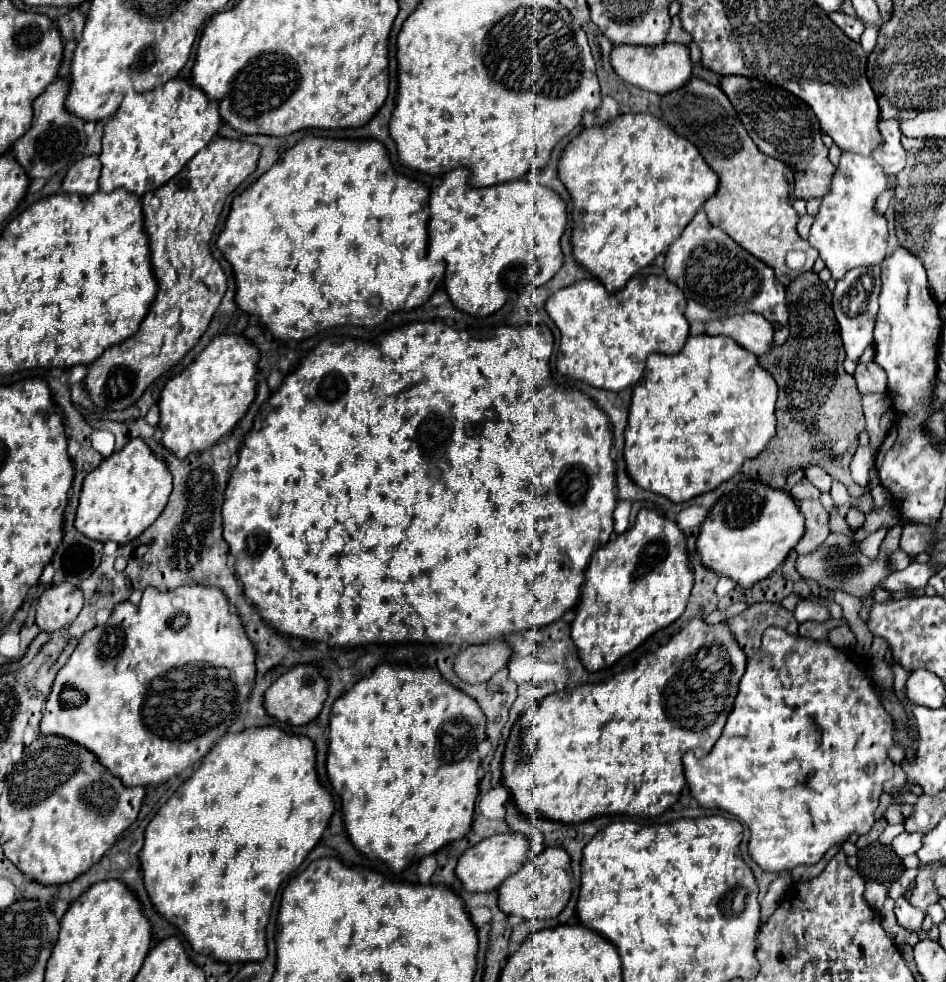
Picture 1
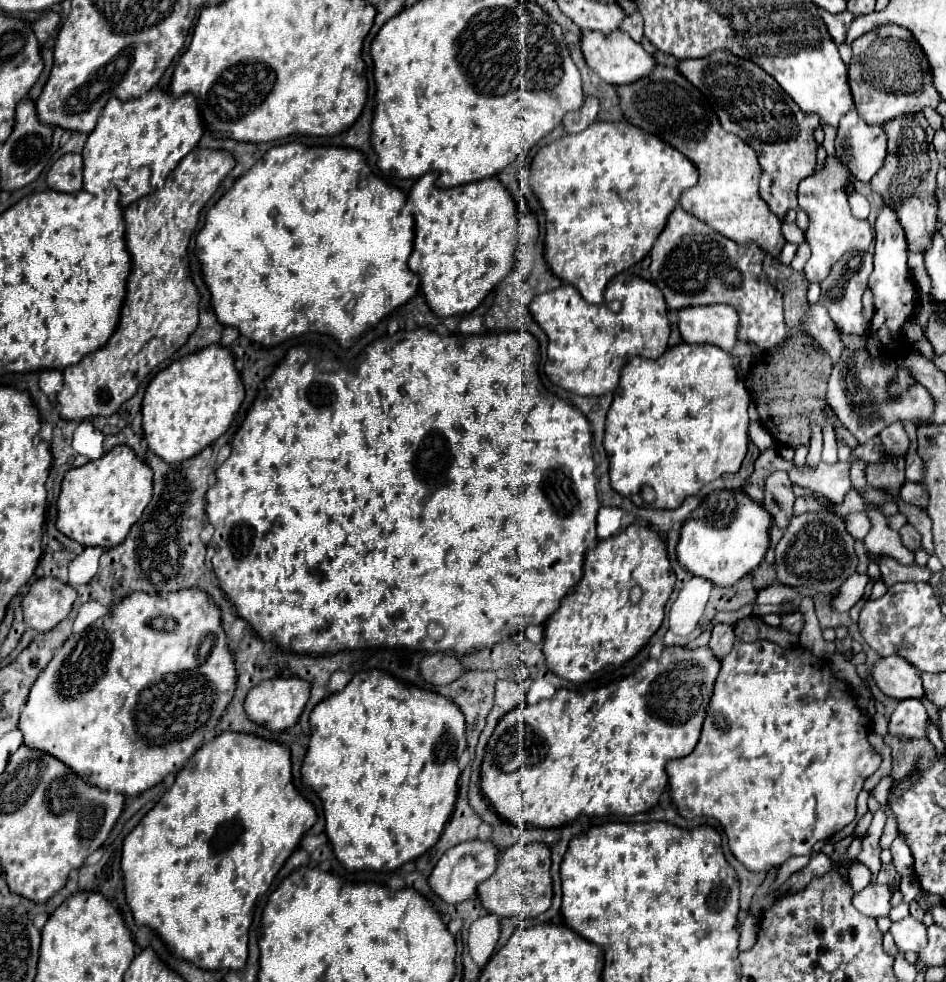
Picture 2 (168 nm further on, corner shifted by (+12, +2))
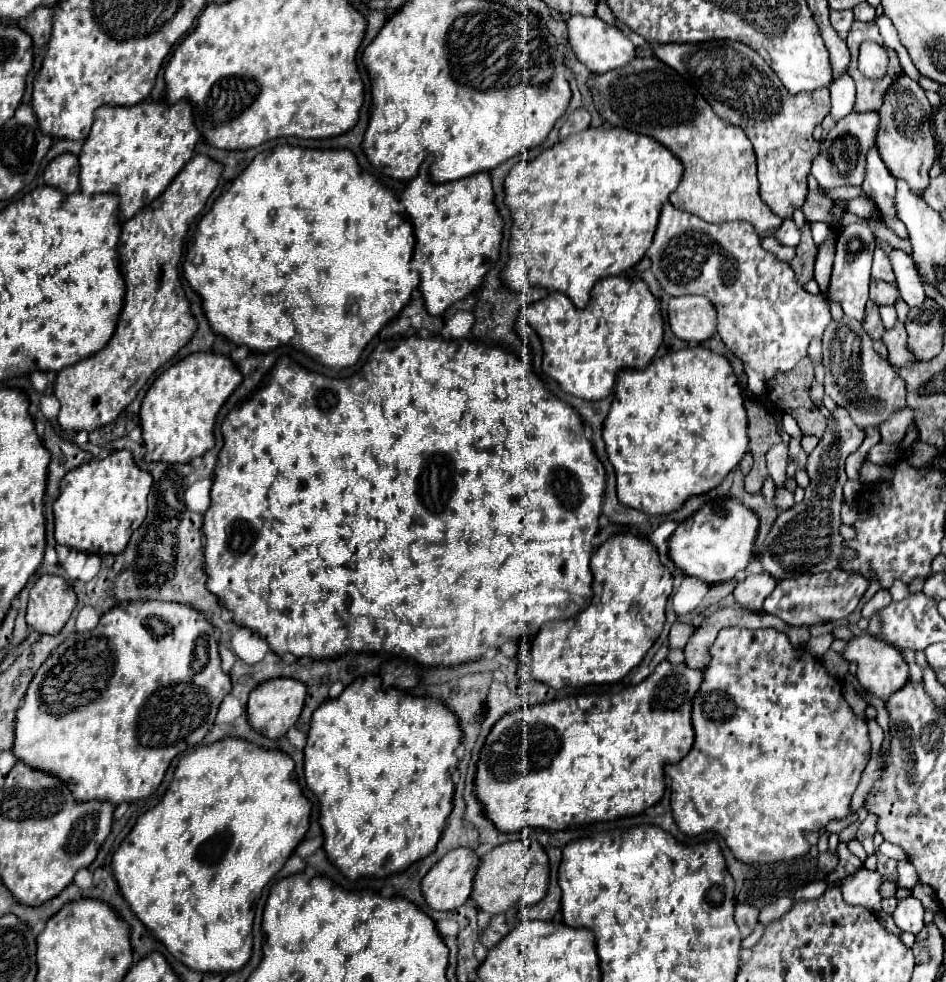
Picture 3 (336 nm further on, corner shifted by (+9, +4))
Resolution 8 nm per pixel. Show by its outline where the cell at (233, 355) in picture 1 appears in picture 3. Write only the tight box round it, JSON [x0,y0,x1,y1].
[141,353,241,463]

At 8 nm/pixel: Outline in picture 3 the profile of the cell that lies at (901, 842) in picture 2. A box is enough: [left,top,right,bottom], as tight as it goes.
[878,841,905,861]

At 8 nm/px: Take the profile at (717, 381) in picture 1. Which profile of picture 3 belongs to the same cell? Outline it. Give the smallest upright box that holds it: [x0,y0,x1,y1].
[603,347,747,515]

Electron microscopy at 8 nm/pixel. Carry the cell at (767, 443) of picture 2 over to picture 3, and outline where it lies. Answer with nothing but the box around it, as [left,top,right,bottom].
[647,203,831,398]

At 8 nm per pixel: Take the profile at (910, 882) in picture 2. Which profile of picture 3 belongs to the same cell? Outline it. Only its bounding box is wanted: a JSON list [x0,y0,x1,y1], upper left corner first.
[893,895,923,933]

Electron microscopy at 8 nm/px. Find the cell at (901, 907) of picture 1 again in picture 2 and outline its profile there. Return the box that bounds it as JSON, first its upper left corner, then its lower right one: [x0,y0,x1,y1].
[854,885,892,917]

